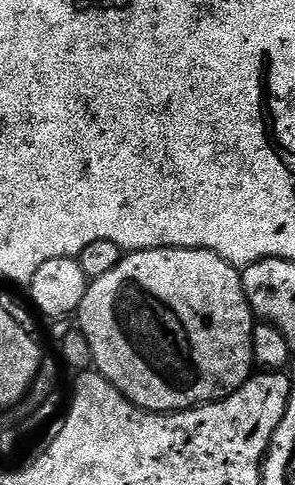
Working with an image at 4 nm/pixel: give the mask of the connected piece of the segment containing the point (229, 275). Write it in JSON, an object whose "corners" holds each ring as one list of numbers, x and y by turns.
{"corners":[[161,247,147,251,129,252,112,273,104,273,104,277,93,280,84,293,84,301,76,312,77,326,84,333,88,345,92,349,93,366,99,375,105,377,116,390,125,395,136,407,143,411,155,413,173,413,189,411,191,407,200,407,204,403,215,403,217,399,228,397,236,389,240,389,255,370,252,335,256,316,242,284,242,271,234,267,224,257,211,251,200,249,184,249,183,247]]}

